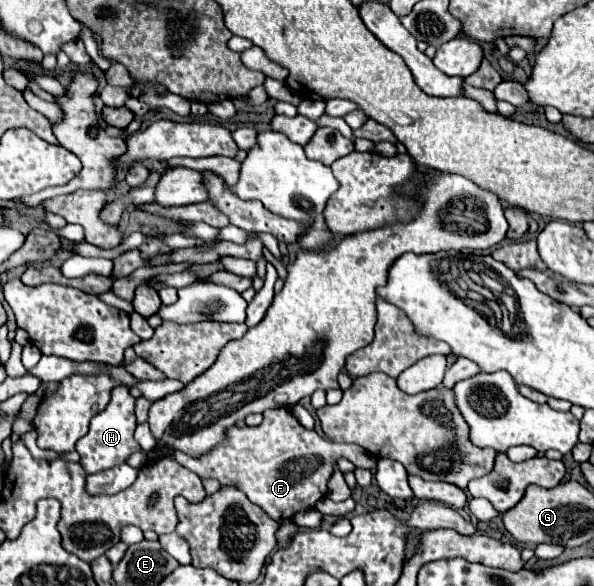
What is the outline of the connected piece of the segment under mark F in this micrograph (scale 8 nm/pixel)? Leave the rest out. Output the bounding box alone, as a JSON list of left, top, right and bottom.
[175,406,377,548]

